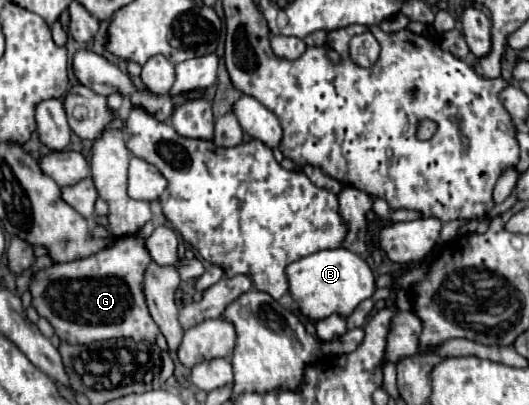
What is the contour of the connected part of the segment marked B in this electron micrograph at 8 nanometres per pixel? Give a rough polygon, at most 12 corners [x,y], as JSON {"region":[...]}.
{"region":[[345,247],[287,267],[291,297],[313,321],[347,319],[373,297],[365,259]]}

